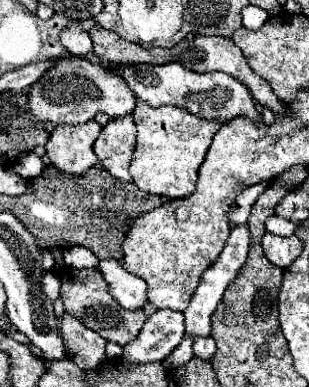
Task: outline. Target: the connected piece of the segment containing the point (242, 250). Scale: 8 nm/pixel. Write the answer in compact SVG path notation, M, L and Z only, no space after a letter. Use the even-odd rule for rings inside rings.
M238 225L232 229L230 233L230 239L222 251L222 255L218 257L218 261L208 267L200 279L200 285L196 289L196 293L192 295L190 299L190 305L188 309L184 311L184 317L186 317L186 335L182 339L182 343L168 355L168 359L164 359L164 365L166 367L178 367L178 365L184 365L188 363L188 359L194 357L194 349L192 349L192 343L194 343L194 337L208 337L210 335L210 317L218 305L218 301L222 299L222 293L224 289L228 287L228 283L236 277L236 273L240 271L240 267L246 263L246 257L248 257L248 245L250 245L250 233L248 233L248 227L246 225Z

